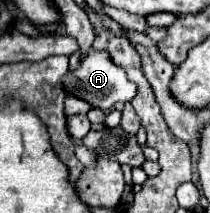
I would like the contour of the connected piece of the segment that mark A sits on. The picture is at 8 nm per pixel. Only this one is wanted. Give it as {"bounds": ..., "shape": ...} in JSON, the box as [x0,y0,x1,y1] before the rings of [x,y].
{"bounds":[64,50,136,110],"shape":[[[90,50],[86,56],[82,56],[82,66],[76,72],[68,72],[64,76],[64,88],[68,94],[74,94],[100,110],[110,110],[116,104],[130,102],[136,94],[136,84],[126,78],[124,70],[120,70],[120,66],[116,66],[106,52],[98,50]]]}

